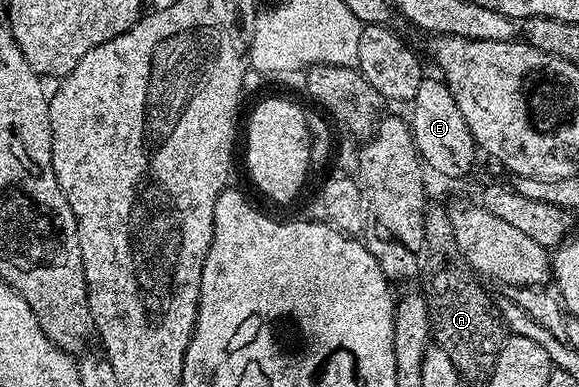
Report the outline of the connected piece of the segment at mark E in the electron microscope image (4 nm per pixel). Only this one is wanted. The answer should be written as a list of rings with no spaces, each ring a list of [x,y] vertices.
[[[438,77],[435,79],[423,78],[420,89],[416,89],[416,97],[412,101],[413,107],[414,112],[408,115],[408,122],[423,164],[429,170],[431,167],[436,174],[443,175],[446,179],[464,178],[474,163],[476,144],[464,121],[464,113],[460,113],[445,82]]]

